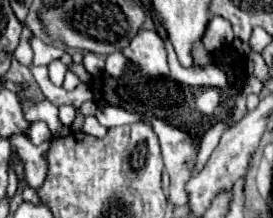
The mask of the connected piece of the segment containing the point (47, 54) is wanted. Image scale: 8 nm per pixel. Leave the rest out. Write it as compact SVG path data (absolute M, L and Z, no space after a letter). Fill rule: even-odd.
M34 37L32 39L32 49L34 49L34 59L32 59L32 65L48 65L52 61L56 61L64 49L60 47L52 47L52 45L46 45L42 39Z

